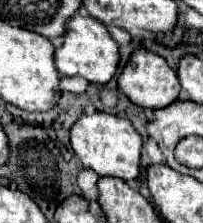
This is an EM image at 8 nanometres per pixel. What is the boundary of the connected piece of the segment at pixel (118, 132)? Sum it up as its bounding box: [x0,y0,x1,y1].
[70,112,142,182]

